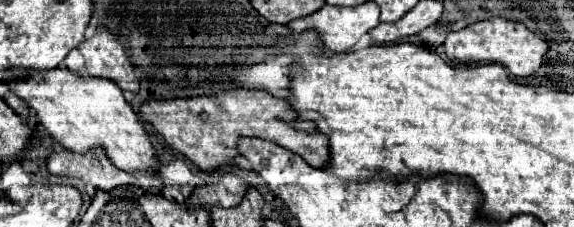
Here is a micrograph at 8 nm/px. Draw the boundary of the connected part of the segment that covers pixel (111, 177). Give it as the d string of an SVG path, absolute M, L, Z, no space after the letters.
M55 151L47 157L47 169L53 175L71 175L81 177L97 189L111 191L121 185L135 185L137 179L119 171L103 151L87 151L87 155L75 155L73 151Z

